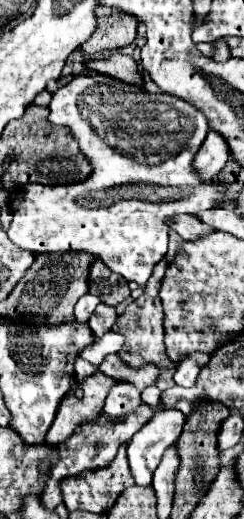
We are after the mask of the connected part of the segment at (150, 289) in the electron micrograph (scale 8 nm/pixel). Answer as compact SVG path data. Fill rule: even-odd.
M159 262L155 266L153 276L149 278L143 294L127 306L125 314L119 316L115 326L113 326L115 332L125 336L125 344L119 350L121 360L131 368L141 368L143 364L155 364L159 368L157 386L161 390L173 386L173 374L175 374L175 362L165 358L165 346L163 346L163 308L161 308L161 300L159 300L159 284L161 284L161 278L165 274L165 268L167 268L165 262Z

